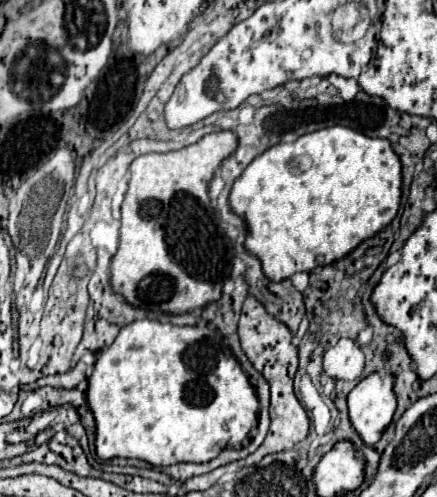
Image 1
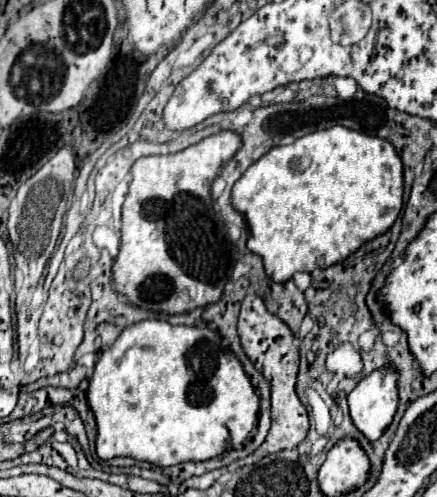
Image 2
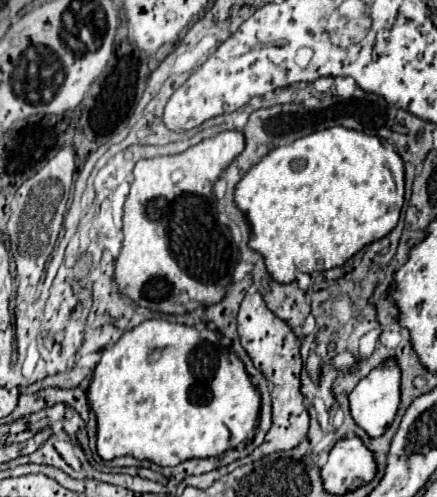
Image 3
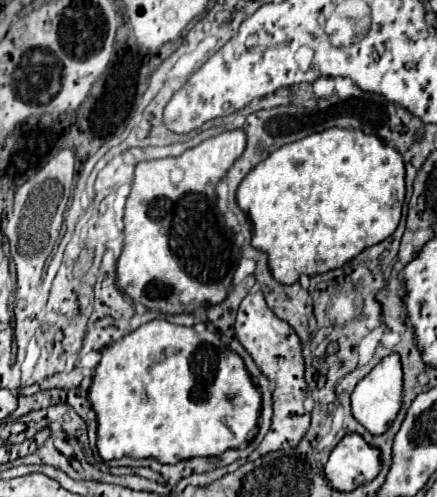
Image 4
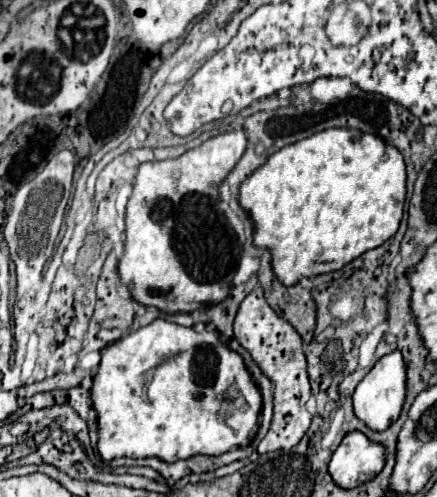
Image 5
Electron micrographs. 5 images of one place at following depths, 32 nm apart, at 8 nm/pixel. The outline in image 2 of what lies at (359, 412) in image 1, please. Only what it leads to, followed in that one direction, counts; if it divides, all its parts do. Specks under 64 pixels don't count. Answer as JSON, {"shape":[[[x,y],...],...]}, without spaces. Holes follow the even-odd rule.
{"shape":[[[374,370],[366,378],[362,378],[356,388],[348,394],[348,406],[350,406],[350,418],[354,426],[368,438],[368,442],[376,442],[384,430],[390,426],[396,406],[398,406],[398,390],[396,390],[398,374],[394,370]]]}

